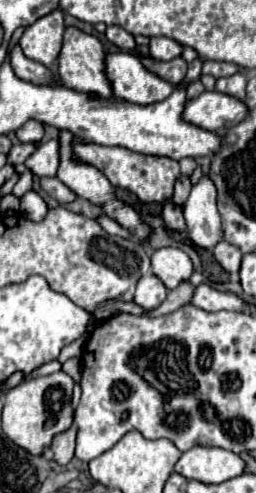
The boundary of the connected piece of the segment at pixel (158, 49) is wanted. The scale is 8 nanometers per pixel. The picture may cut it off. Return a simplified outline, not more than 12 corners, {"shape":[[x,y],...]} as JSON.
{"shape":[[149,38],[149,56],[159,62],[181,56],[171,38]]}

